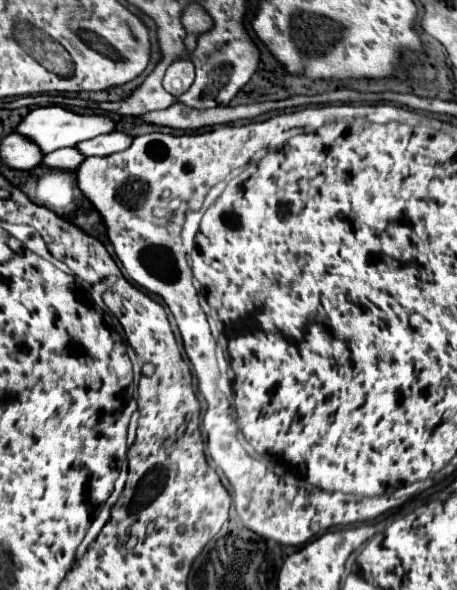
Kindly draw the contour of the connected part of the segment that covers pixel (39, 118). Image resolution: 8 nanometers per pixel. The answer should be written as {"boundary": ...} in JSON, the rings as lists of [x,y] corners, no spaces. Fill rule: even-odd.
{"boundary":[[[36,107],[30,109],[30,113],[26,117],[22,117],[22,121],[16,125],[16,133],[30,139],[34,145],[38,145],[38,149],[42,153],[50,153],[62,147],[74,147],[78,141],[86,141],[104,133],[110,133],[114,129],[112,119],[104,117],[104,115],[78,115],[72,113],[68,109],[62,107]]]}

